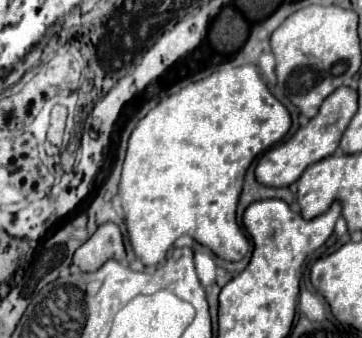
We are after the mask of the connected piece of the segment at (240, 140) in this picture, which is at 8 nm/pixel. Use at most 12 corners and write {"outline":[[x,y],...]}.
{"outline":[[255,64],[151,108],[119,184],[145,266],[231,262],[243,176],[291,118]]}

